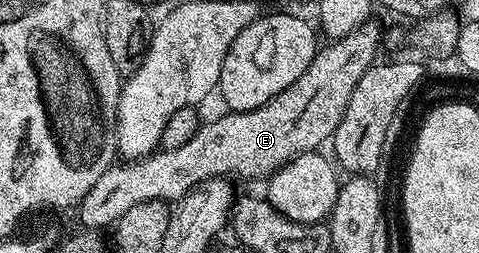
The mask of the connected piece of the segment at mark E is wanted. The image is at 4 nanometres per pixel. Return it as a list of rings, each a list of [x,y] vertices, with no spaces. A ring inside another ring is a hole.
[[[367,21],[359,25],[359,29],[355,29],[347,37],[326,42],[326,47],[324,44],[313,54],[311,65],[307,65],[303,77],[287,85],[283,93],[271,97],[271,101],[267,101],[262,107],[250,111],[229,111],[218,119],[211,120],[210,123],[209,120],[202,122],[195,137],[191,137],[187,145],[179,145],[179,149],[170,151],[158,149],[144,159],[121,161],[108,167],[103,177],[95,181],[87,197],[83,197],[80,201],[79,212],[81,211],[82,223],[80,226],[85,229],[112,228],[117,218],[127,213],[127,209],[131,209],[131,205],[156,199],[179,200],[195,185],[208,179],[232,177],[234,180],[261,178],[264,180],[295,157],[305,155],[309,151],[317,151],[320,143],[328,144],[347,109],[347,101],[351,101],[351,93],[355,93],[355,85],[359,85],[363,73],[367,73],[369,68],[378,62],[377,49],[380,50],[383,45],[383,27],[373,22]]]

